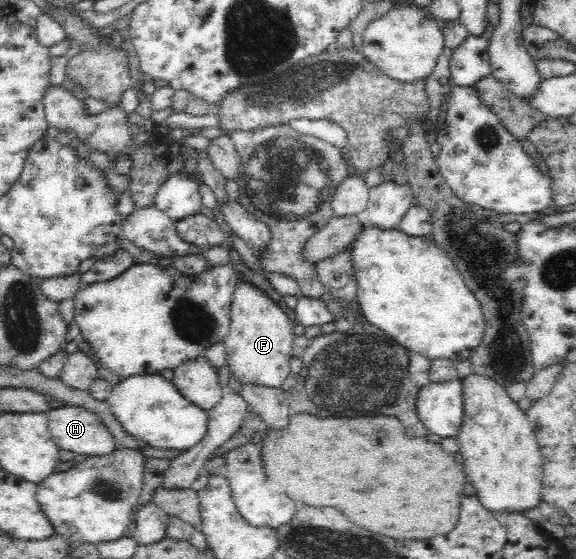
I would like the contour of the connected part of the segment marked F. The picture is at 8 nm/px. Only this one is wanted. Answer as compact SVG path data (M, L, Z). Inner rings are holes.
M240 278L232 293L230 325L222 342L231 374L242 385L262 385L281 388L290 371L293 356L295 323L290 321L281 306L265 292Z

